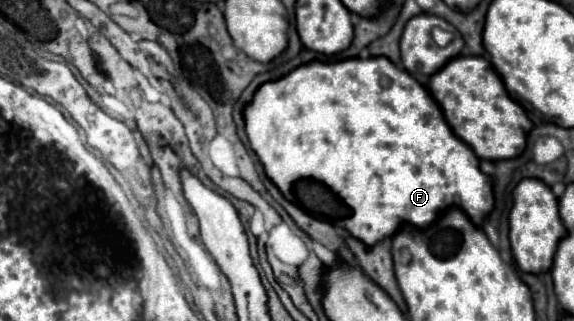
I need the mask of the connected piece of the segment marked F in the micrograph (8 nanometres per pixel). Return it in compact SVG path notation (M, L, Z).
M387 57L345 59L345 61L337 61L337 63L311 61L307 65L301 65L295 71L291 71L289 75L285 75L283 79L269 81L257 89L253 101L245 107L245 127L247 127L249 143L251 143L253 151L257 153L257 157L261 159L267 177L279 187L279 191L285 195L285 199L289 199L291 203L301 207L311 217L317 217L321 221L329 221L335 227L347 229L353 237L357 237L365 245L375 245L385 237L393 237L397 233L397 229L401 229L403 225L413 225L415 229L425 229L449 207L461 209L463 213L469 215L469 219L477 227L481 227L485 217L495 207L493 183L491 183L491 177L479 169L479 157L473 153L473 149L469 145L465 145L461 139L455 137L455 133L449 129L449 125L441 113L441 107L435 103L433 97L429 97L429 91L417 79L413 79L407 71L399 71Z

